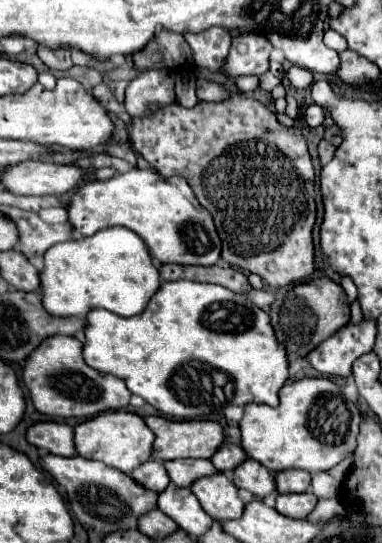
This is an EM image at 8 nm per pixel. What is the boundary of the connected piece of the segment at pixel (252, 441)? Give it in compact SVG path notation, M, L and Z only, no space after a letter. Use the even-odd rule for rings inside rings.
M307 377L295 381L293 385L285 385L279 391L279 407L257 405L257 403L245 405L245 415L239 421L239 427L241 427L241 445L247 457L263 463L271 473L279 473L291 467L313 473L313 471L329 471L331 467L335 467L355 451L359 423L361 423L361 413L357 405L343 397L341 387L337 383L333 383L327 377L317 377L317 379Z

